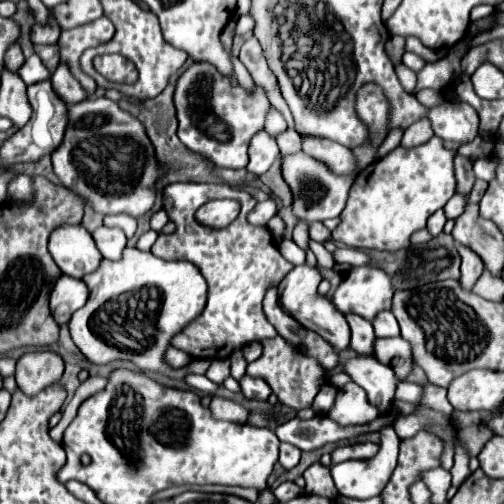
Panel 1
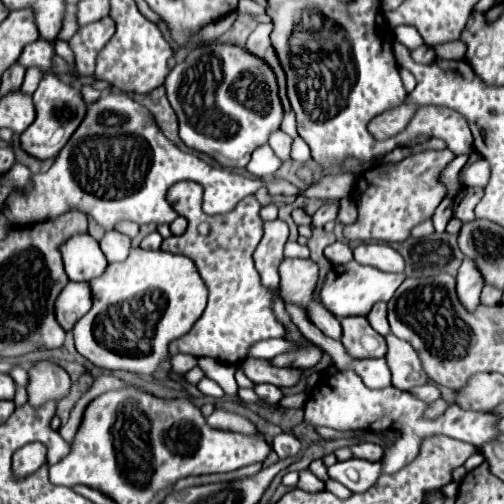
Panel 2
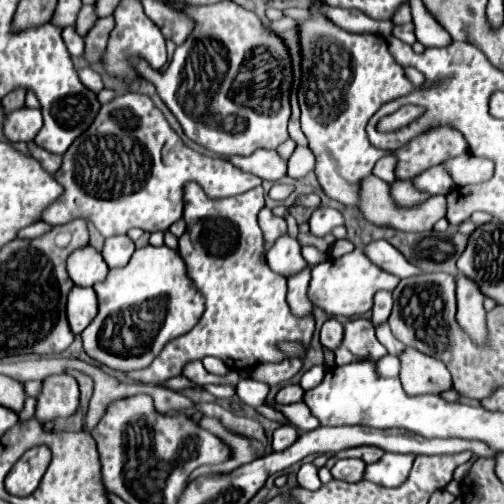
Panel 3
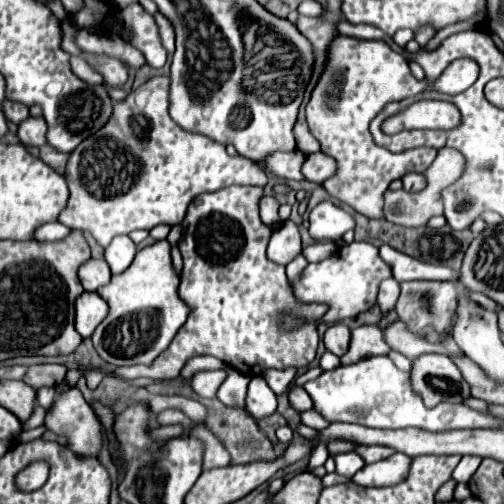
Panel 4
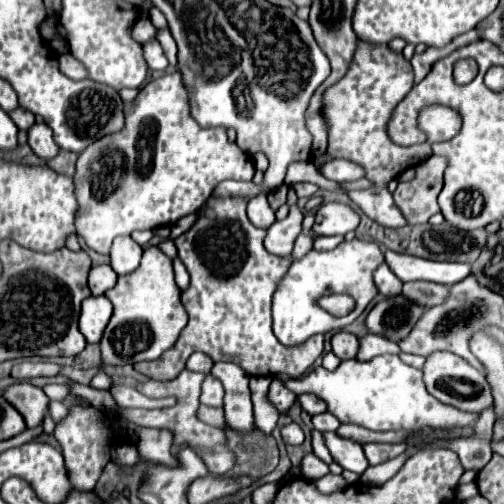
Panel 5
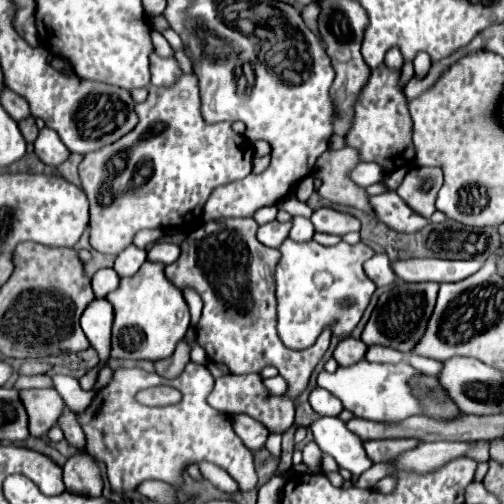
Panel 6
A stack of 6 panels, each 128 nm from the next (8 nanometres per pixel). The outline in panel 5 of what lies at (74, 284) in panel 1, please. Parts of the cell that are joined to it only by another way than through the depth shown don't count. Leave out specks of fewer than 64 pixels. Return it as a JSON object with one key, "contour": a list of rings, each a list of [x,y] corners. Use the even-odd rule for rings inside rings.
{"contour":[[[90,296],[82,302],[80,312],[80,332],[88,344],[98,344],[102,340],[104,328],[112,316],[112,304],[106,296]]]}

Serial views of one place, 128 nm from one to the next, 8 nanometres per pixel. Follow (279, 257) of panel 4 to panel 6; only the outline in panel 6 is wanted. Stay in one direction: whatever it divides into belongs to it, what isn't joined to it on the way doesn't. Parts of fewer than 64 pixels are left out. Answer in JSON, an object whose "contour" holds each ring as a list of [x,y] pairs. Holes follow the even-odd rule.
{"contour":[[[306,176],[306,178],[298,184],[296,196],[298,196],[300,200],[308,200],[308,198],[312,196],[312,192],[314,192],[314,178],[312,178],[312,176]],[[278,220],[268,222],[268,224],[262,224],[262,226],[258,228],[258,240],[260,240],[262,244],[270,246],[270,248],[278,248],[278,246],[284,242],[284,238],[288,236],[288,228],[290,228],[290,226],[292,226],[290,222],[280,224]]]}

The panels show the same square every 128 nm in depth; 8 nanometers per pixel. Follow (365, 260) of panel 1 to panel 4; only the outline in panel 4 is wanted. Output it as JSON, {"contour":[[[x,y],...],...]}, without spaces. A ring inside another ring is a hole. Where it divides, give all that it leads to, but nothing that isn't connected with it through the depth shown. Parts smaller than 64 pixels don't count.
{"contour":[[[388,244],[380,246],[380,256],[392,268],[392,276],[398,282],[406,282],[406,280],[440,280],[442,282],[442,280],[458,280],[460,278],[458,270],[416,260],[412,256],[406,256],[406,254],[390,248]]]}

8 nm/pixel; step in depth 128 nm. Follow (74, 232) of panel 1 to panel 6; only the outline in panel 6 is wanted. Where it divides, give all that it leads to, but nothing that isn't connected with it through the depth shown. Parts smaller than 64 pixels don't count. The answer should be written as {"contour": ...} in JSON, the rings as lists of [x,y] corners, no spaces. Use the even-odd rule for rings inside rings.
{"contour":[[[102,268],[92,278],[92,288],[96,298],[106,298],[112,290],[116,290],[120,284],[120,276],[114,272],[114,268]]]}

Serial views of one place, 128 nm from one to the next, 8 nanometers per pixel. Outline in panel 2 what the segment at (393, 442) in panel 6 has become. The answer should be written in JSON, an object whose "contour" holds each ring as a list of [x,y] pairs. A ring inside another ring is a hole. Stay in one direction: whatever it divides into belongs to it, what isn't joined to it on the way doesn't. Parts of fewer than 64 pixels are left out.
{"contour":[[[360,442],[360,444],[352,444],[346,448],[338,448],[336,450],[336,458],[338,460],[348,460],[348,458],[364,458],[370,462],[378,462],[384,454],[384,448],[378,444],[370,444],[370,442]]]}

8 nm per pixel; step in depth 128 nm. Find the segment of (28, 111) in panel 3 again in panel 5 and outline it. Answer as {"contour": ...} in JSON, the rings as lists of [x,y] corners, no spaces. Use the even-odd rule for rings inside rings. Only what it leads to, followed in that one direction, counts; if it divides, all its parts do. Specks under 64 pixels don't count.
{"contour":[[[36,124],[34,128],[30,128],[28,144],[34,150],[34,154],[44,158],[44,160],[50,160],[50,158],[58,156],[58,152],[60,152],[58,144],[52,138],[52,130],[46,124]]]}

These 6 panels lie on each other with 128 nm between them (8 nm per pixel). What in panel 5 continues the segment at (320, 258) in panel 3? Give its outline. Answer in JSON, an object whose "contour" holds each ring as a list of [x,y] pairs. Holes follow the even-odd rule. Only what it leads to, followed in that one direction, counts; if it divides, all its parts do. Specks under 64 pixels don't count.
{"contour":[[[316,236],[314,248],[320,248],[320,250],[332,250],[332,248],[336,248],[342,240],[344,240],[342,236]]]}

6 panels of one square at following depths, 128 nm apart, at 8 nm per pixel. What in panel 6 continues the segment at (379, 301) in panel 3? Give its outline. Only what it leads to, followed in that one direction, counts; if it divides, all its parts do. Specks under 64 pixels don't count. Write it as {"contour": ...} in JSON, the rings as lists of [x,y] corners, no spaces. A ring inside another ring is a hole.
{"contour":[[[376,252],[370,260],[364,262],[364,272],[368,274],[368,278],[374,280],[376,286],[386,286],[396,280],[396,274],[390,268],[388,256],[382,252]]]}

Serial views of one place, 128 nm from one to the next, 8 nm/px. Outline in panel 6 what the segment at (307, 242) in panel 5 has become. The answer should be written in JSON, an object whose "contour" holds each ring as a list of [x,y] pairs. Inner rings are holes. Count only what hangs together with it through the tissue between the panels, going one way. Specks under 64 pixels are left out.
{"contour":[[[296,216],[292,220],[292,230],[290,230],[290,238],[296,240],[296,242],[304,242],[304,240],[310,240],[314,234],[314,226],[308,218],[304,216]]]}

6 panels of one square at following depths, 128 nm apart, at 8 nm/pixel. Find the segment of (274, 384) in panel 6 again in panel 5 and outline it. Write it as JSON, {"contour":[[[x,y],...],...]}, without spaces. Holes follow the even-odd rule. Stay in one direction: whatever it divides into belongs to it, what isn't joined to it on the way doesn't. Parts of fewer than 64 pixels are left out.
{"contour":[[[376,356],[368,362],[346,360],[330,372],[326,368],[312,370],[302,380],[284,380],[284,386],[294,394],[316,394],[328,404],[342,424],[352,422],[368,430],[400,430],[400,428],[448,428],[448,426],[472,426],[478,416],[460,412],[458,408],[440,404],[428,394],[422,370],[404,364],[398,356]]]}

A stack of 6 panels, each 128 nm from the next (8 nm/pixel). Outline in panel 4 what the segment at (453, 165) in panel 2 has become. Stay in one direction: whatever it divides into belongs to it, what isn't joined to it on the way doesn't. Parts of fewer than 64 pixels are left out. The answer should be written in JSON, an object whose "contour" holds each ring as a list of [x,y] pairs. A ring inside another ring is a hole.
{"contour":[[[408,172],[404,178],[404,190],[410,190],[410,192],[416,192],[416,190],[422,190],[424,188],[424,176],[418,174],[418,172]]]}

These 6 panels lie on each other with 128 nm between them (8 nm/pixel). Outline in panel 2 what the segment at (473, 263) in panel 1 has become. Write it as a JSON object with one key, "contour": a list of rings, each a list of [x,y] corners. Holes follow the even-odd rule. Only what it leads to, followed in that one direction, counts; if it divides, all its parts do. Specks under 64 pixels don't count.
{"contour":[[[464,260],[456,276],[456,292],[468,312],[474,312],[480,306],[482,288],[484,288],[484,280],[480,280],[480,272],[476,272],[476,264],[472,264],[472,260]]]}

